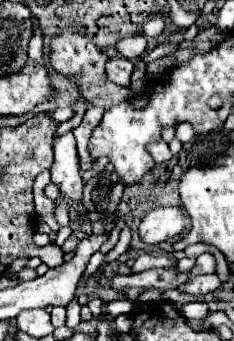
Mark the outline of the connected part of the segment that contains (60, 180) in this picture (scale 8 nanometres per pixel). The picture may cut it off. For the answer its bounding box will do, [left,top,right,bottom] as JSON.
[51,131,83,203]

